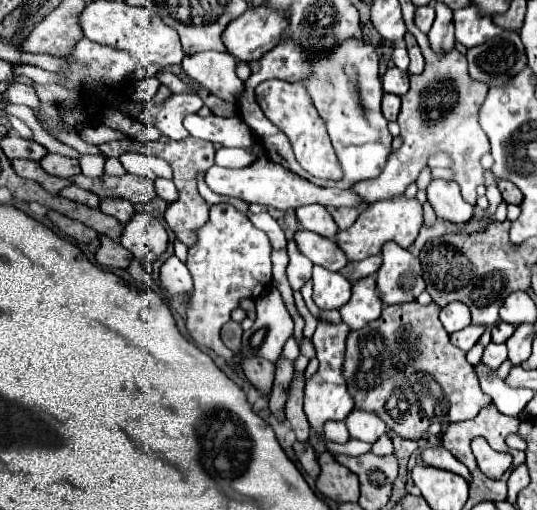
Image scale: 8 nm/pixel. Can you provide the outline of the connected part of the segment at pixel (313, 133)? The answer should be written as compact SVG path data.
M302 82L298 84L298 90L304 92L304 104L300 104L300 106L280 106L278 108L280 120L272 120L272 122L276 126L280 126L284 130L284 134L290 138L292 148L294 148L294 154L296 154L296 160L300 162L300 166L308 174L318 176L318 178L338 180L340 178L340 164L336 160L336 154L334 154L332 144L330 144L330 136L326 132L326 124L318 116L316 108L312 104L312 98L310 98L310 94L308 94L308 90L306 90L306 86Z

